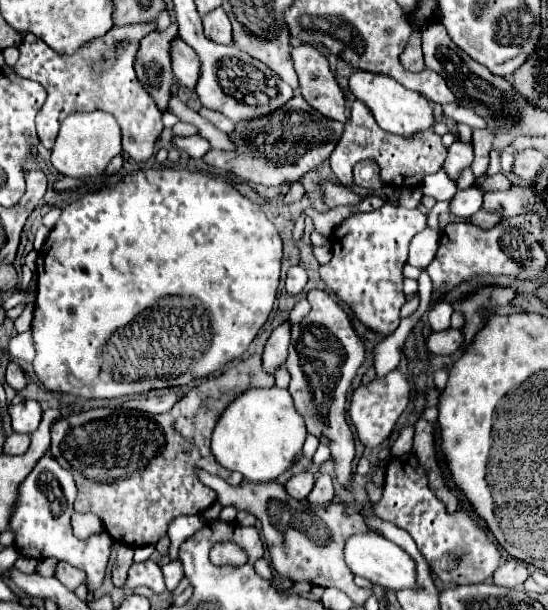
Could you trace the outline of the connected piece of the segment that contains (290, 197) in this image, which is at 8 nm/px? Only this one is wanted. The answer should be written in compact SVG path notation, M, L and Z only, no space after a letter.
M291 184L291 188L289 188L289 192L285 194L285 198L283 198L283 202L285 204L293 204L293 202L299 202L301 198L303 198L303 194L305 194L305 190L303 190L303 186L301 184Z

